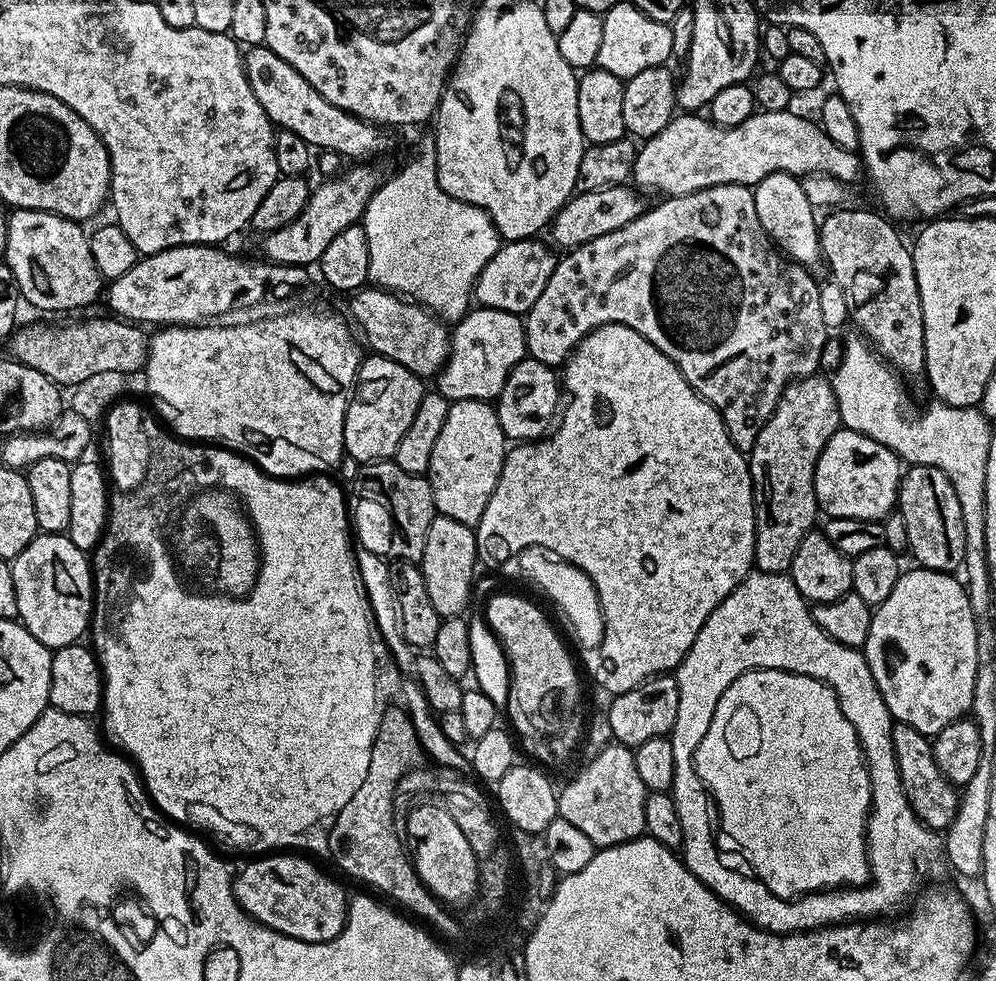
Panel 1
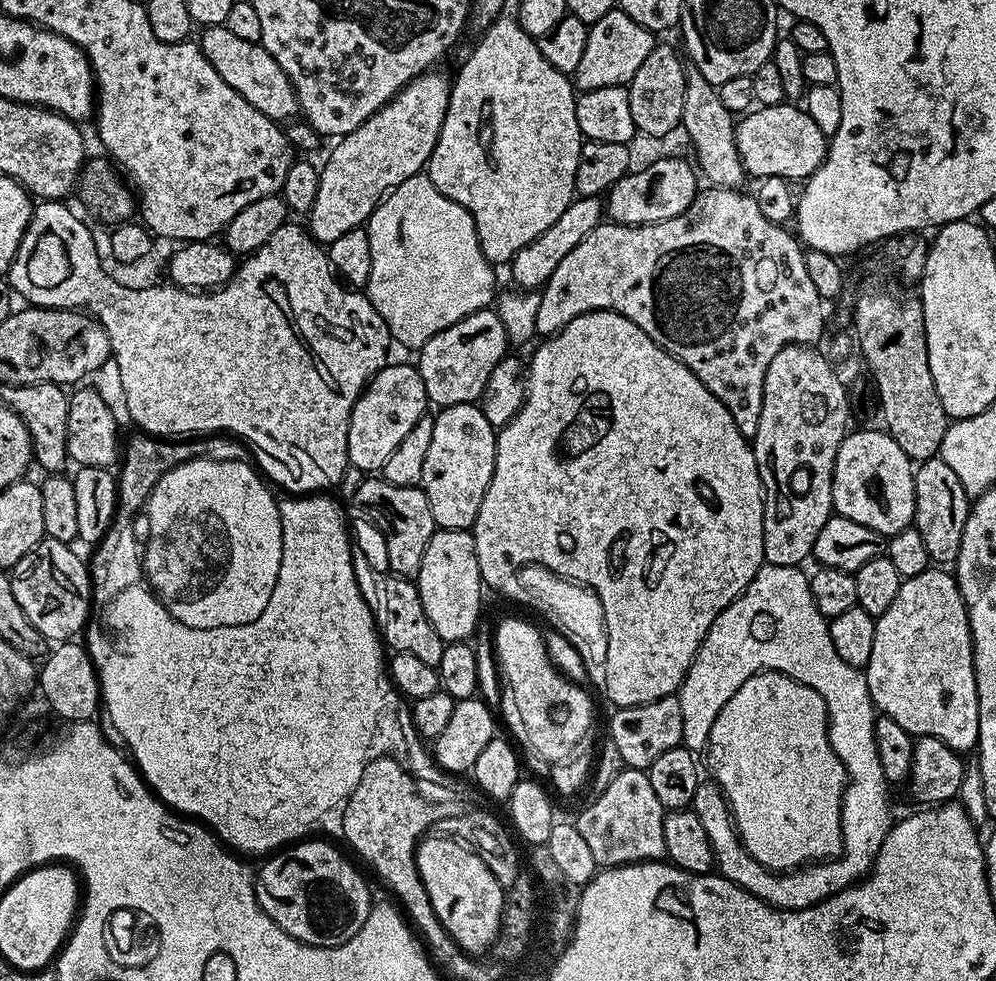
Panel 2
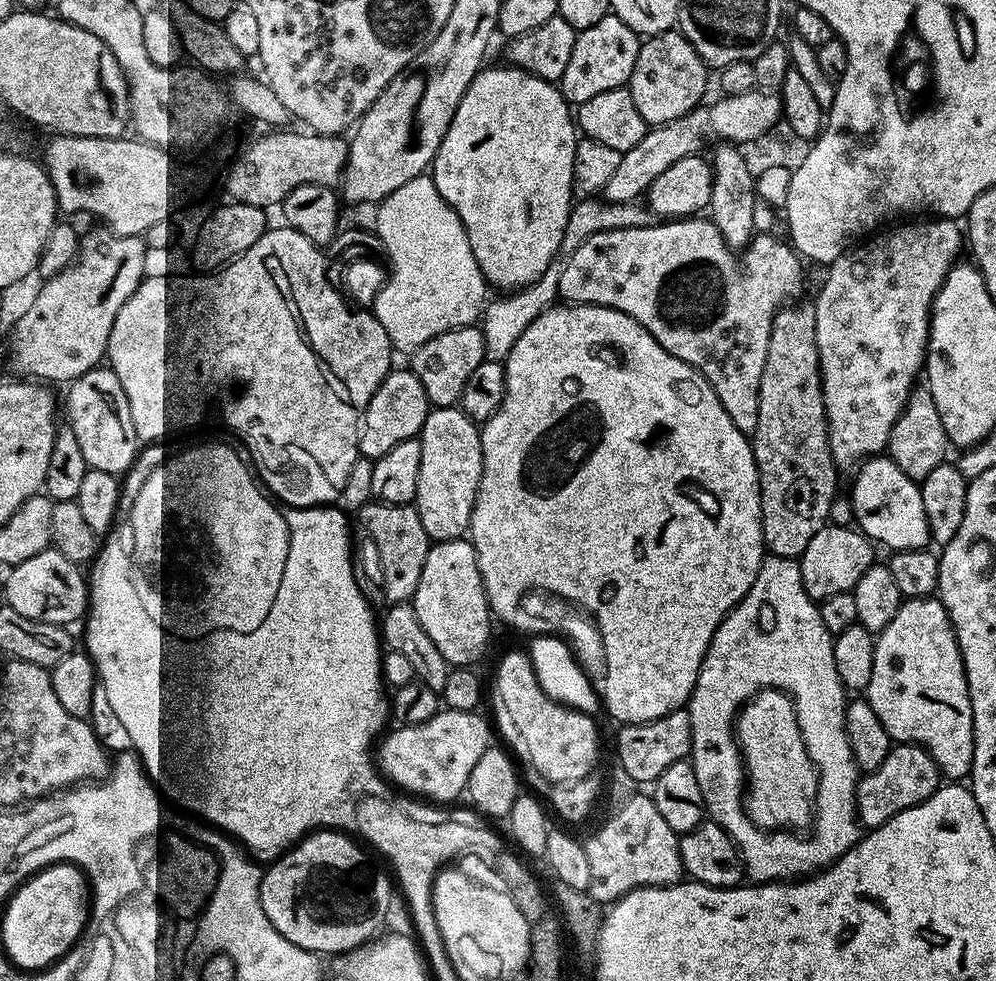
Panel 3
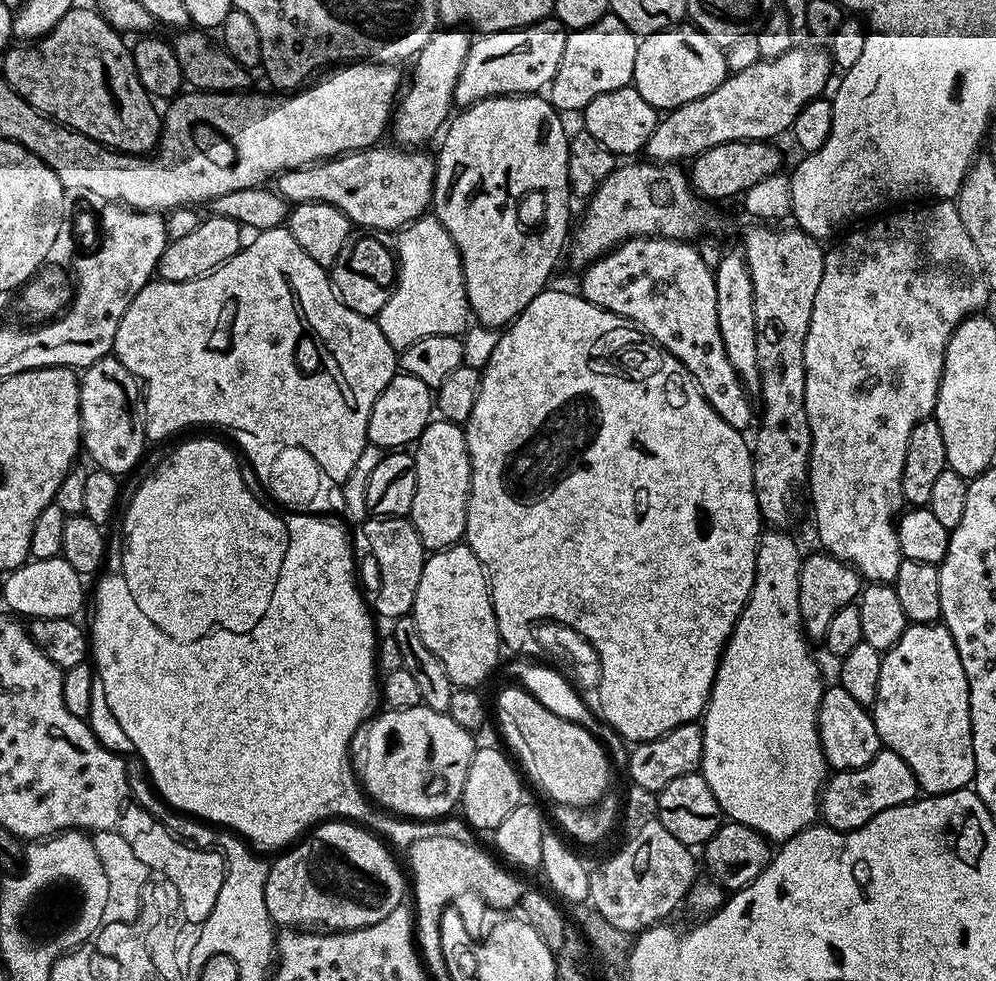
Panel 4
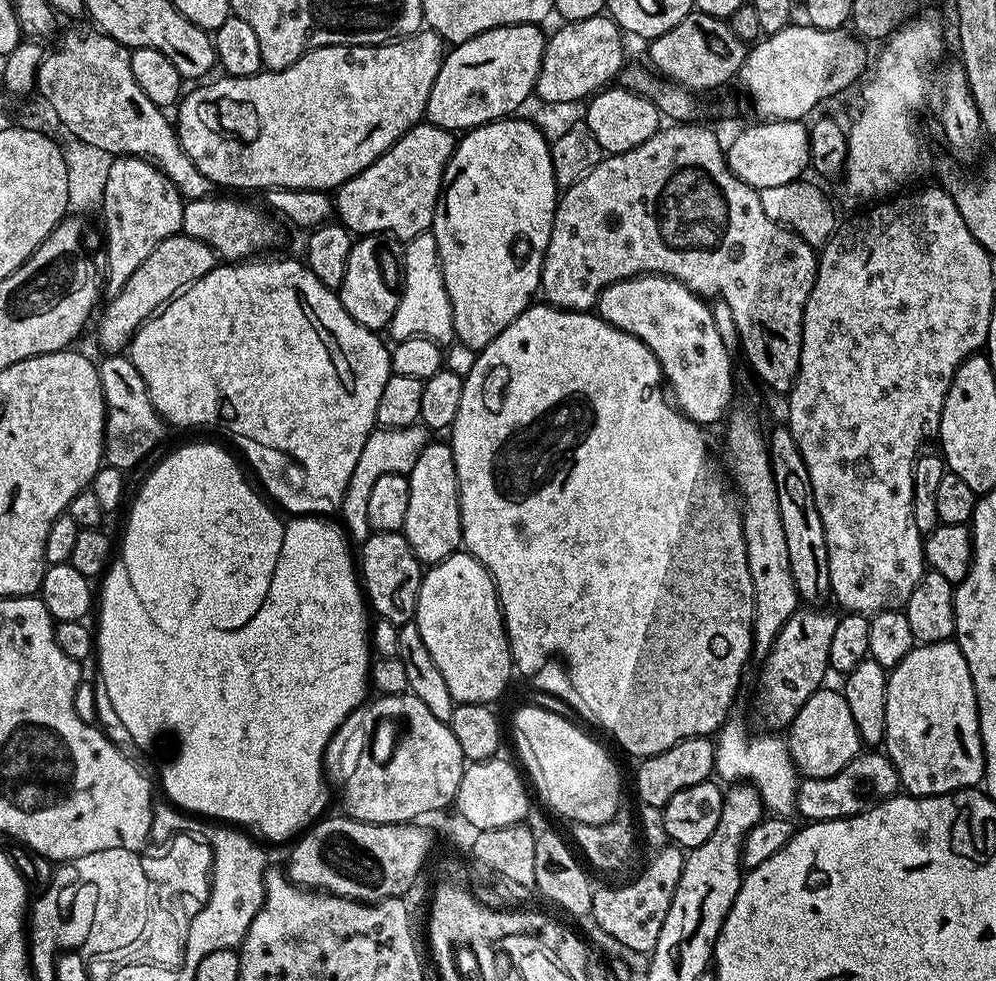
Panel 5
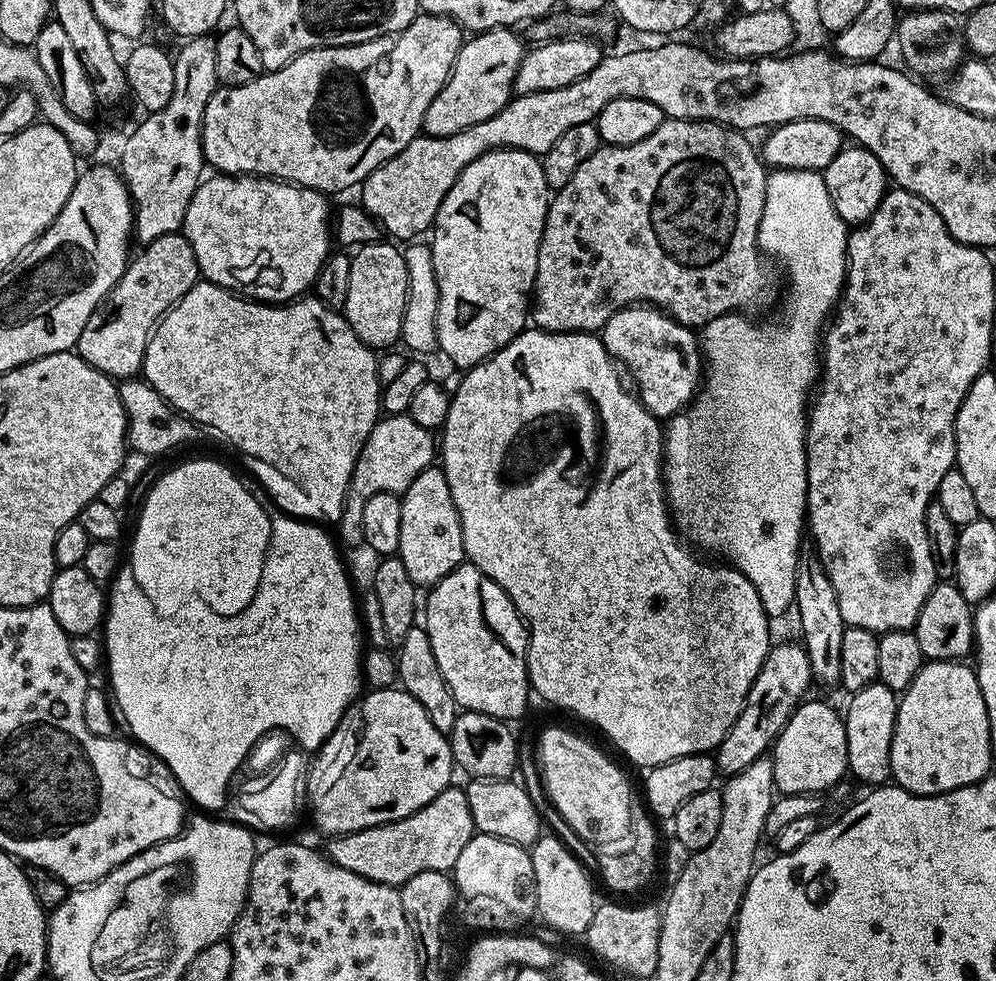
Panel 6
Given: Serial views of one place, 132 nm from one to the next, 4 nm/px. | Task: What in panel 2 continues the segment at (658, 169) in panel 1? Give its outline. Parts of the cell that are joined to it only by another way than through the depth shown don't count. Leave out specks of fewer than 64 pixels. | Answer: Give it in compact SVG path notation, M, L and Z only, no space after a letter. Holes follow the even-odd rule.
M795 103L757 107L735 127L738 154L749 177L773 176L789 182L803 182L828 158L829 137L824 136L814 118L810 118L810 114Z

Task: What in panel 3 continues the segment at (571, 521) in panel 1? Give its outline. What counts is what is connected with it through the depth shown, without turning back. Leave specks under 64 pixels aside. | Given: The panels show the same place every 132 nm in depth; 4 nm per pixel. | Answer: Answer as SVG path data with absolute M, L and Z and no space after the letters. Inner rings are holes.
M560 302L555 306L548 307L530 322L530 326L526 327L526 330L522 332L522 336L514 342L513 348L502 363L504 365L504 397L496 413L489 420L483 421L480 428L482 478L480 479L478 494L474 502L472 521L468 527L470 539L478 558L478 570L484 579L484 592L488 595L489 609L497 617L505 618L514 612L519 600L524 595L541 591L567 600L569 603L575 604L579 609L583 609L584 612L591 614L596 621L598 630L601 632L602 642L605 643L606 650L606 676L602 683L602 704L606 712L609 712L614 719L620 720L621 725L650 722L685 707L688 699L692 696L696 679L700 673L700 667L704 661L704 655L718 630L718 626L724 621L724 617L740 603L740 599L750 590L750 586L754 586L754 578L758 574L760 565L766 559L762 522L760 521L760 475L756 469L756 459L752 453L751 439L741 434L738 428L734 426L734 422L730 422L730 416L726 414L722 402L714 394L714 390L708 385L708 380L701 372L696 372L686 362L674 358L674 354L667 352L640 323L634 318L630 318L626 313L619 312L616 308L603 308L597 304L574 304L571 302Z

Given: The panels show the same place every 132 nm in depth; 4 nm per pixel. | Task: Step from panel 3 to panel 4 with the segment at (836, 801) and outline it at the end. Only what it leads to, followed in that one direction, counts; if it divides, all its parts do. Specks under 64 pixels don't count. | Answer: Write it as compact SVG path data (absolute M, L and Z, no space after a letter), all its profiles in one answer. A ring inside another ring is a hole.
M764 530L760 533L760 539L756 546L756 577L752 593L748 595L746 606L730 634L724 652L720 656L720 665L716 671L716 677L712 683L712 693L708 695L708 707L704 709L702 727L704 741L702 742L702 758L698 769L701 776L706 778L706 786L718 798L718 806L721 813L731 823L750 826L750 830L760 832L769 842L783 842L789 840L794 834L798 834L804 828L809 827L817 819L820 806L820 790L824 787L824 781L830 775L830 769L820 741L818 730L818 706L822 702L822 694L826 687L825 681L820 681L820 668L812 657L809 641L804 635L804 624L800 621L800 607L798 606L798 574L802 551L794 541L788 537L784 530Z

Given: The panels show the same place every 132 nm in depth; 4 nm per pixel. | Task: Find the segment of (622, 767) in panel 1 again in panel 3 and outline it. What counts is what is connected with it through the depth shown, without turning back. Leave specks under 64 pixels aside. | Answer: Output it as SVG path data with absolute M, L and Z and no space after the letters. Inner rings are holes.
M651 795L632 796L589 840L583 841L590 865L588 893L602 906L611 906L639 888L679 884L685 875L680 857L680 836L658 814Z

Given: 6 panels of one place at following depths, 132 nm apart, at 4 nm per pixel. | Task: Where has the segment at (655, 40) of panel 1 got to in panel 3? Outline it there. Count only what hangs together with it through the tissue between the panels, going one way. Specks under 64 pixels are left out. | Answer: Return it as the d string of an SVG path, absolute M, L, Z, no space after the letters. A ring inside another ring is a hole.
M611 14L594 22L594 26L579 29L576 33L574 50L570 54L570 63L566 65L566 70L558 81L564 99L569 105L579 106L590 102L594 94L625 87L634 70L634 62L638 62L641 43L641 37L637 32L630 30L630 26L622 22L622 18Z

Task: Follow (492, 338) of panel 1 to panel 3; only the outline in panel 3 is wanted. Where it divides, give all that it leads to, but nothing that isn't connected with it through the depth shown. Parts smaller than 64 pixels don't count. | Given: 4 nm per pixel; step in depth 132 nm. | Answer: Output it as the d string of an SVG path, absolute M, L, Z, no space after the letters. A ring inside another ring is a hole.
M476 326L455 328L430 338L430 342L426 342L411 353L410 371L418 378L418 382L422 382L428 395L429 405L437 408L450 408L459 401L470 374L478 370L478 366L485 358L481 329Z

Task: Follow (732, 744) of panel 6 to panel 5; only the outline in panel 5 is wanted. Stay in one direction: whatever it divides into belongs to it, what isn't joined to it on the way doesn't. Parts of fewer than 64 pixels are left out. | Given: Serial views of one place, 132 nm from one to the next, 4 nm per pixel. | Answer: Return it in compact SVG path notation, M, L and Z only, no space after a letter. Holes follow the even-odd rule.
M824 606L797 607L763 657L764 665L756 680L756 697L752 700L752 712L757 722L766 727L763 729L787 729L798 710L802 710L802 706L825 683L824 675L830 672L830 638L840 621L837 613L828 610Z

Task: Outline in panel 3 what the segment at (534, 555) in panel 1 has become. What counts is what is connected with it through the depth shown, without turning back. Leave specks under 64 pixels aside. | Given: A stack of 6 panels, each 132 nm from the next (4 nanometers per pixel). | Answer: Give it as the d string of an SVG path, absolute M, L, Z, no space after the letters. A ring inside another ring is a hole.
M530 592L519 600L514 612L504 620L514 629L526 633L526 636L555 635L562 638L572 648L579 665L591 682L603 683L606 676L605 643L602 642L601 632L597 628L595 619L587 615L583 609L551 593Z

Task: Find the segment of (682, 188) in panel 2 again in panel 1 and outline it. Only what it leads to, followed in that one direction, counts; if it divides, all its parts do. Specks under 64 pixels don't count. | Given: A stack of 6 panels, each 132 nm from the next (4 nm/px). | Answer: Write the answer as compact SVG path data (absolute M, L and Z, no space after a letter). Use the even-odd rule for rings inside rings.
M628 184L610 186L593 192L576 192L571 200L567 200L560 207L551 222L551 243L557 249L571 250L586 242L594 242L594 238L602 238L602 234L611 234L614 230L622 230L622 226L630 226L630 222L634 222L634 218L638 218L646 210L643 198L645 199L635 187Z

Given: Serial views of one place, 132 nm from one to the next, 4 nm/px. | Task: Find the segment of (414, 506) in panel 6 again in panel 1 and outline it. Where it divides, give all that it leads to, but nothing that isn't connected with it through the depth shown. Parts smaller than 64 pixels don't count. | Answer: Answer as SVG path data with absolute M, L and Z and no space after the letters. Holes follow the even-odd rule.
M457 400L449 403L446 423L438 434L438 442L434 442L434 454L430 454L430 466L426 473L434 494L437 513L475 526L486 510L486 502L490 502L490 494L494 494L494 486L498 486L505 455L506 437L496 417L496 409L489 401Z

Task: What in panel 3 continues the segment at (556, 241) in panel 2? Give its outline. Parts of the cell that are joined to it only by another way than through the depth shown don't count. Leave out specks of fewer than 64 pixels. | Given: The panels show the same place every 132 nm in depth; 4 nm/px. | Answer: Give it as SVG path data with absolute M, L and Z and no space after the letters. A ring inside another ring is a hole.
M753 90L746 94L721 95L719 99L713 104L705 103L703 106L693 108L682 118L674 118L665 124L649 127L642 142L638 142L634 150L622 153L618 170L614 170L610 182L606 182L602 193L603 199L610 203L639 201L647 193L654 178L658 178L658 174L663 174L669 166L674 166L674 162L699 153L700 147L707 140L739 146L750 139L767 137L771 133L768 131L776 123L778 125L781 123L780 98L775 91Z

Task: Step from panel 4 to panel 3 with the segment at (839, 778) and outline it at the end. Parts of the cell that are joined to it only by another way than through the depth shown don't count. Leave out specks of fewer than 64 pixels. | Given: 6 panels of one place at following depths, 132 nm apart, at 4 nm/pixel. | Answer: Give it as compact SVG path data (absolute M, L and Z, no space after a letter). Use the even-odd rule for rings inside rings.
M893 743L892 749L882 761L882 766L872 772L864 772L856 784L858 819L865 829L877 828L894 818L894 814L902 814L902 810L910 810L910 806L926 802L926 798L930 798L940 787L940 768L926 749L918 744Z

